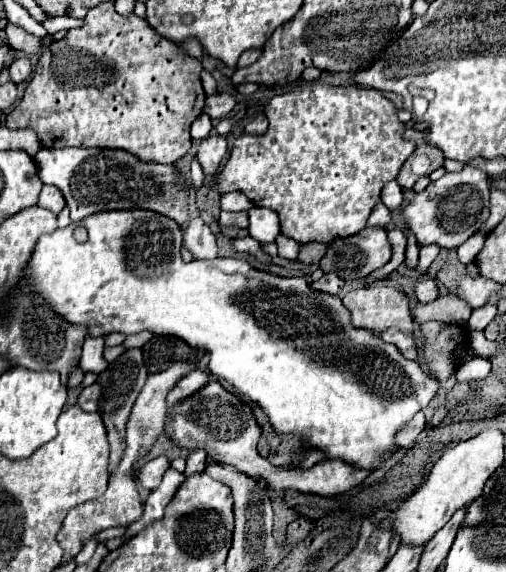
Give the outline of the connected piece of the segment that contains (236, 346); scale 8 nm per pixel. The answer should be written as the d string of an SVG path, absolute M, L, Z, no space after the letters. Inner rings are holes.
M113 210L113 212L99 212L91 214L89 218L83 218L81 222L73 222L63 230L55 230L53 234L43 234L37 242L35 252L31 254L29 266L27 266L29 278L25 278L23 284L33 290L35 296L41 296L51 304L51 308L61 314L67 322L71 324L87 324L89 326L89 336L103 336L109 332L123 332L123 334L137 334L143 330L149 330L153 334L169 334L185 340L193 348L205 348L211 354L209 360L209 370L215 378L225 378L231 382L241 394L249 396L255 400L263 412L269 416L271 426L279 434L299 434L305 436L311 448L323 450L327 458L343 458L345 462L367 468L367 470L377 470L385 458L387 450L395 446L395 434L401 426L405 426L421 408L425 408L431 398L439 390L439 382L431 378L431 374L423 372L417 362L405 360L399 350L379 338L373 336L371 330L363 328L353 328L351 326L351 316L347 308L343 306L341 298L331 296L331 294L321 294L309 288L309 284L303 278L281 278L275 274L267 274L261 270L255 270L249 266L247 260L243 258L215 258L215 260L195 260L195 262L183 262L181 260L181 230L179 224L175 224L171 218L149 212L149 210ZM77 226L83 226L87 230L87 242L77 242L73 236L73 230Z

